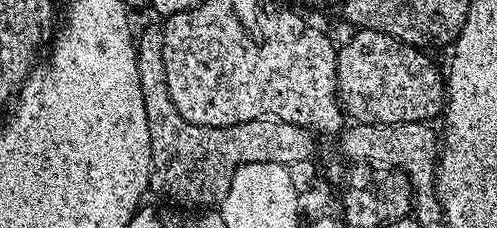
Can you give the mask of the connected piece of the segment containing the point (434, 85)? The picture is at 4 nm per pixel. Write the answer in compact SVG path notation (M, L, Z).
M357 29L354 37L337 51L337 100L354 122L363 125L390 125L400 121L432 122L445 111L447 81L437 65L416 45L395 39L378 29Z

